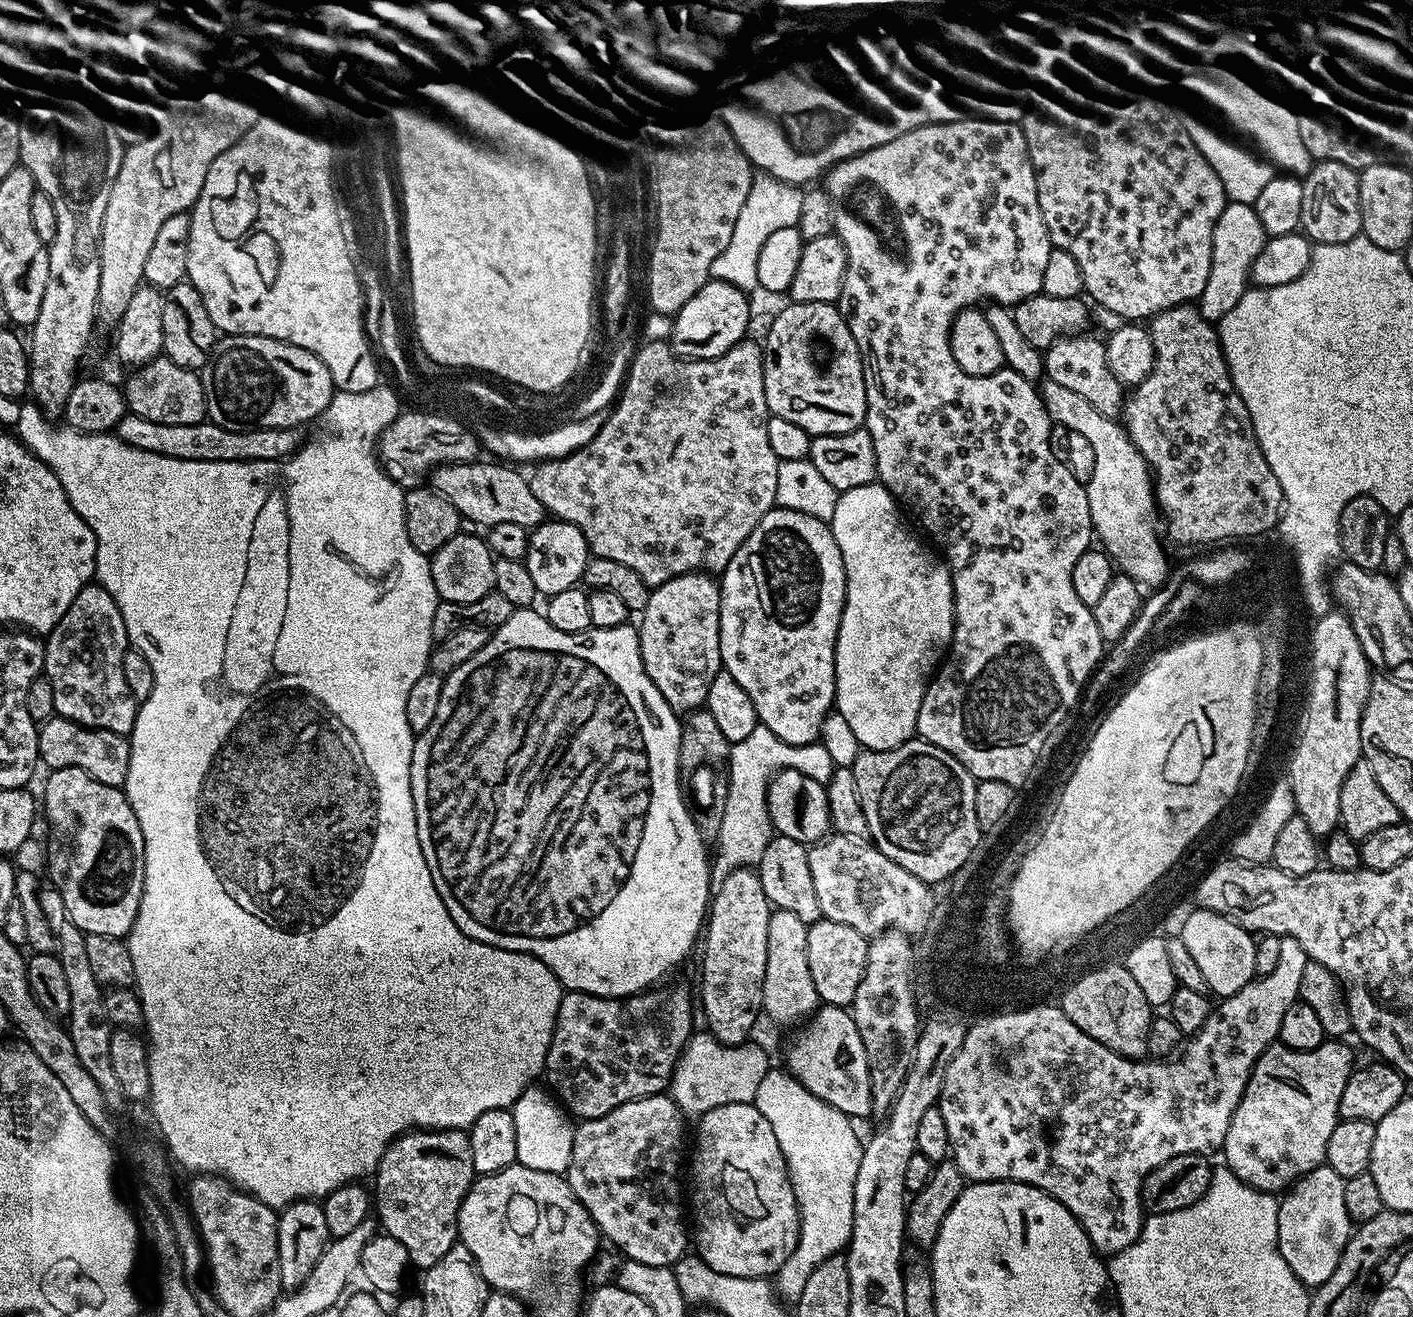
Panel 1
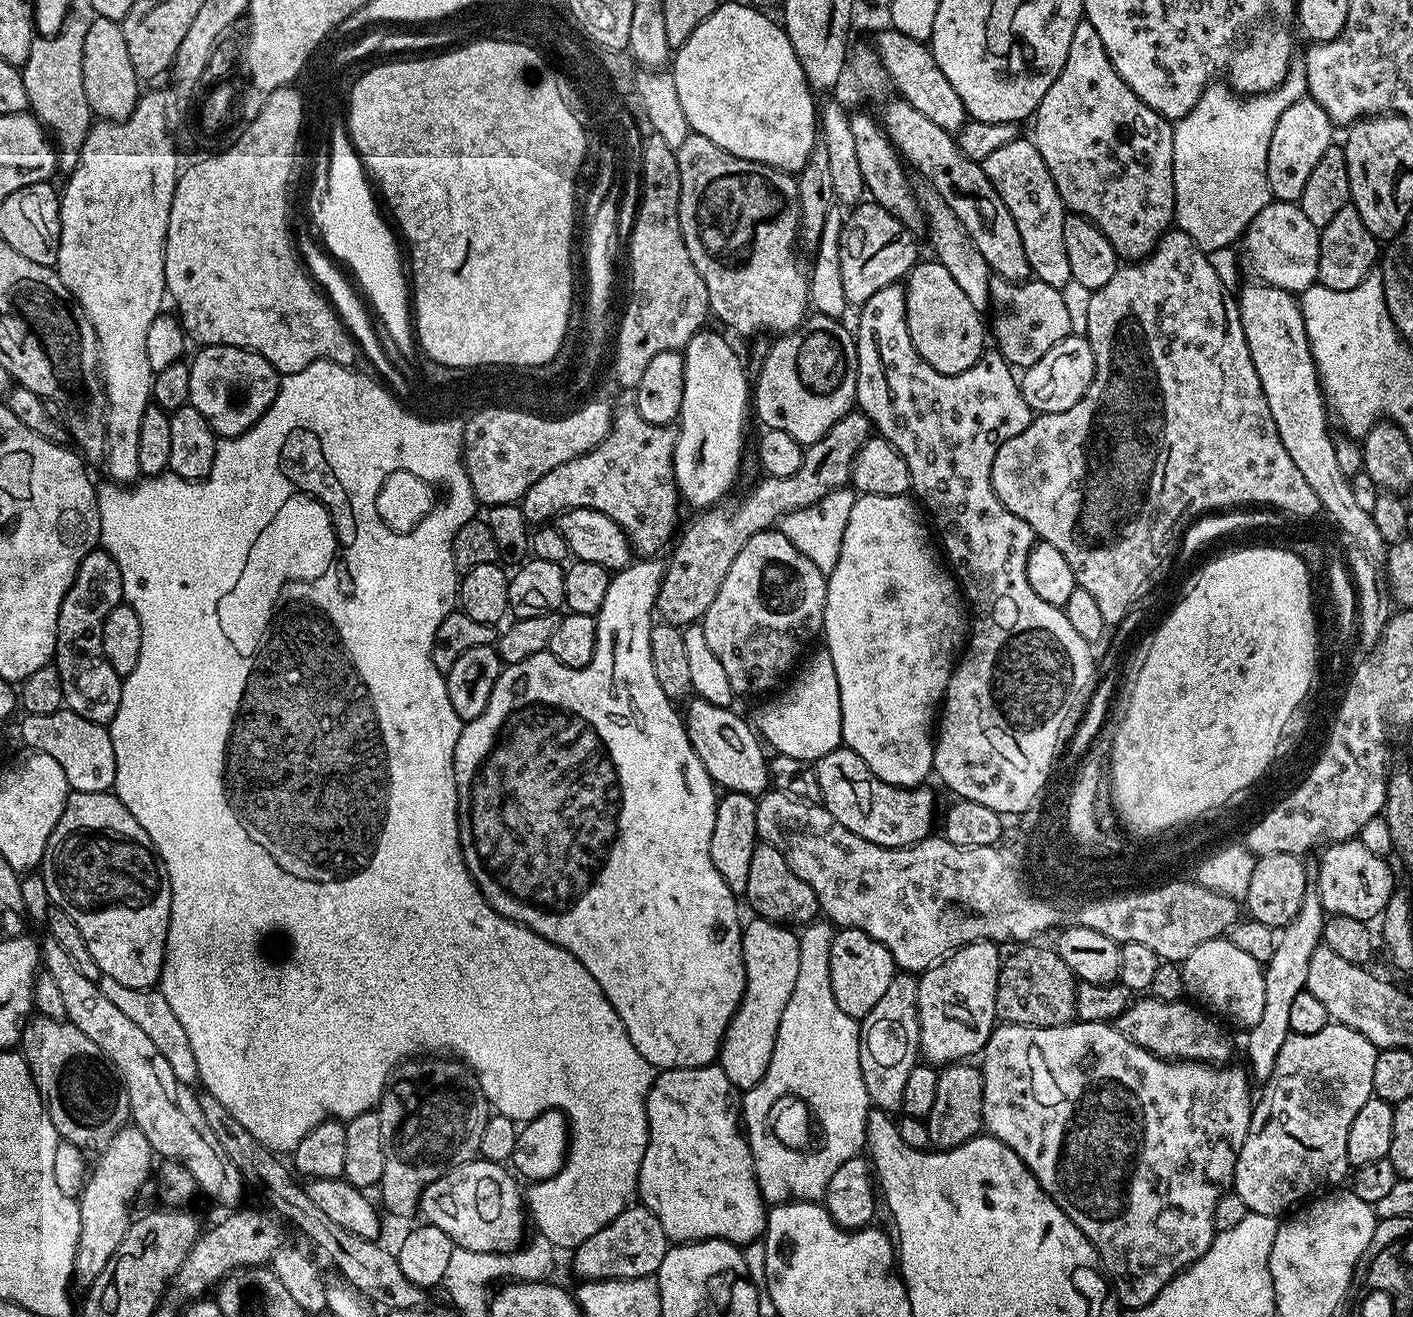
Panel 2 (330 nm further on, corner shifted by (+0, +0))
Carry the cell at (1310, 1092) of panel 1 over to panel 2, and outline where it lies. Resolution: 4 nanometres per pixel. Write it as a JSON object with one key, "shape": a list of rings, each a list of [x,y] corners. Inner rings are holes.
{"shape":[[[1333,1022],[1316,1034],[1290,1034],[1286,1042],[1282,1042],[1282,1050],[1278,1050],[1270,1078],[1263,1081],[1261,1088],[1264,1089],[1258,1092],[1246,1142],[1242,1142],[1242,1150],[1236,1159],[1234,1191],[1242,1202],[1246,1202],[1249,1212],[1279,1217],[1280,1212],[1287,1213],[1313,1194],[1329,1186],[1343,1185],[1340,1184],[1343,1180],[1345,1183],[1350,1172],[1346,1134],[1350,1134],[1354,1114],[1358,1114],[1374,1094],[1372,1083],[1377,1051],[1358,1030]]]}

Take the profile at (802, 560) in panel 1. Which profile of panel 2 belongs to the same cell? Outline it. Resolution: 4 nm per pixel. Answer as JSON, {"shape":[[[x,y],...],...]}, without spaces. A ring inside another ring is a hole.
{"shape":[[[779,530],[754,534],[754,538],[750,538],[746,542],[746,546],[742,546],[742,550],[738,550],[738,558],[734,558],[734,563],[730,565],[730,570],[726,573],[726,582],[722,582],[722,590],[718,590],[718,598],[714,598],[714,602],[710,602],[710,610],[706,610],[702,621],[706,634],[706,646],[710,646],[710,650],[714,650],[714,655],[717,656],[718,662],[722,662],[722,666],[726,670],[726,678],[730,678],[733,693],[768,692],[784,675],[787,677],[797,667],[798,661],[805,655],[804,647],[815,636],[817,639],[821,635],[824,627],[824,607],[827,597],[828,581],[825,573],[820,572],[818,566],[814,566],[814,562],[810,562],[810,558],[806,558],[806,554],[802,554],[802,550],[798,550],[798,546],[794,546],[794,542],[790,542],[790,538],[786,538]]]}

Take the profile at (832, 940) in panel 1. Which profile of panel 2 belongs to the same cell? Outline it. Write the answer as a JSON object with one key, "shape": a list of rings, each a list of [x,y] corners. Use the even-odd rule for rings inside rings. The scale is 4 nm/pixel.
{"shape":[[[840,928],[832,937],[830,946],[830,986],[834,990],[834,1002],[838,1002],[842,1014],[850,1014],[863,1018],[874,1010],[878,998],[886,994],[886,986],[890,986],[898,969],[890,950],[882,946],[870,934],[857,928]]]}

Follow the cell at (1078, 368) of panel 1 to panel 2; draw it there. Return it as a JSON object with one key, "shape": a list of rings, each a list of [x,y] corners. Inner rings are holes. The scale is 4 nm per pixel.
{"shape":[[[1029,278],[1023,282],[993,279],[990,286],[990,336],[996,339],[995,351],[1017,369],[1028,369],[1052,346],[1071,333],[1069,313],[1061,289]],[[992,316],[992,320],[991,320]]]}

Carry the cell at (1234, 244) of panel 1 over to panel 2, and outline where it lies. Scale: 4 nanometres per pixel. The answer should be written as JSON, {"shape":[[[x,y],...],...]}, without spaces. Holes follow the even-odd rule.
{"shape":[[[1269,201],[1248,224],[1241,246],[1242,266],[1255,281],[1293,294],[1304,292],[1317,281],[1320,231],[1295,201]]]}

